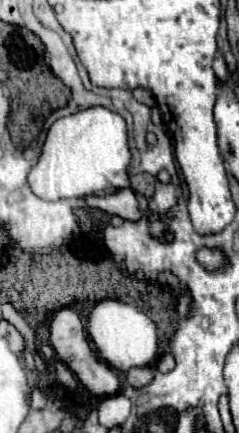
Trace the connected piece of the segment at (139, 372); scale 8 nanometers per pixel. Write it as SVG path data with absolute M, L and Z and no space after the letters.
M133 367L127 371L127 383L131 387L143 387L153 379L153 371L149 367Z

